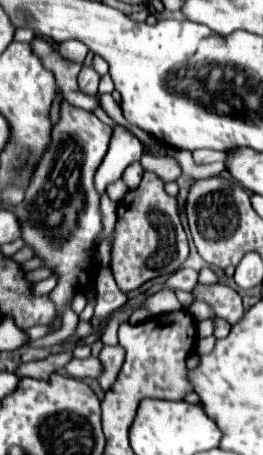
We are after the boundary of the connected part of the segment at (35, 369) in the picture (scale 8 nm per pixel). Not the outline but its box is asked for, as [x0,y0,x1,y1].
[16,352,72,380]

